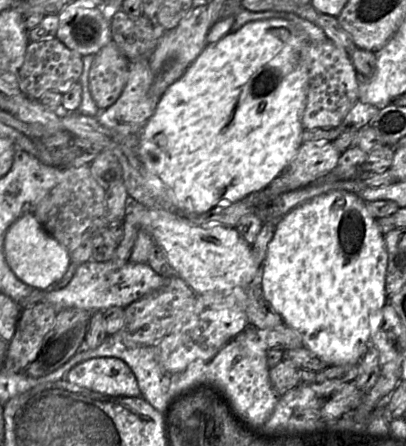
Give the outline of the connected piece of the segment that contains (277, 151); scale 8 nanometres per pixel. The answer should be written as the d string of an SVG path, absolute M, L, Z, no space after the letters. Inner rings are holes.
M269 18L246 23L215 43L207 44L184 74L163 94L156 111L139 132L138 156L146 170L166 186L168 201L182 214L201 214L216 206L227 206L269 186L289 165L302 144L302 116L306 105L308 71L303 60L301 31L289 20Z

